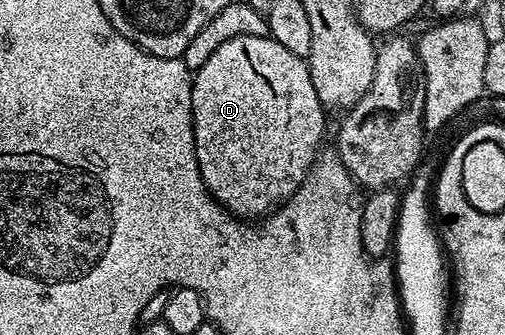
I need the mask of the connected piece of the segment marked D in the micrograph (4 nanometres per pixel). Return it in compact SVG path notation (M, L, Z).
M240 35L223 41L223 45L203 61L192 80L195 157L205 187L230 216L245 221L256 220L253 219L256 215L268 216L300 189L322 150L327 111L321 106L315 85L311 85L308 62L291 53L291 49L283 49L283 45L269 35Z

